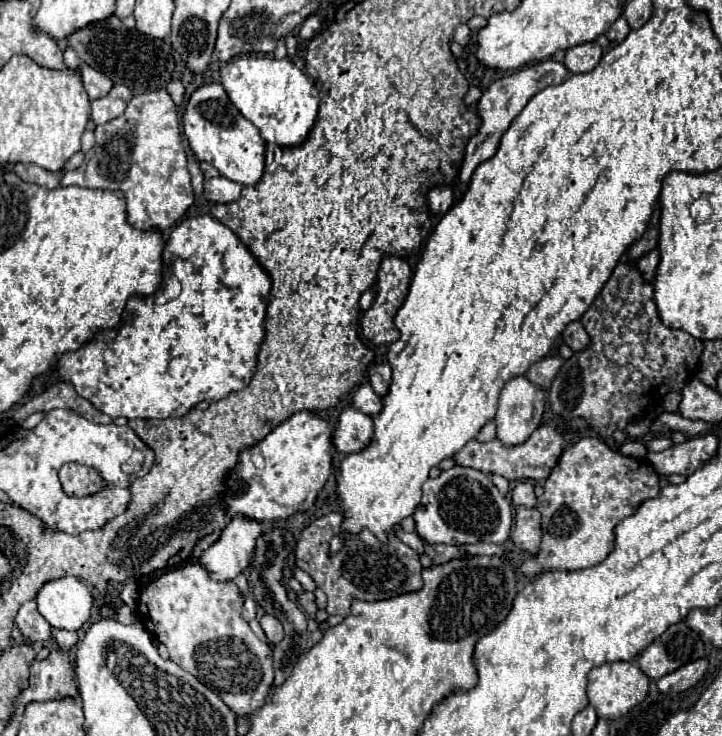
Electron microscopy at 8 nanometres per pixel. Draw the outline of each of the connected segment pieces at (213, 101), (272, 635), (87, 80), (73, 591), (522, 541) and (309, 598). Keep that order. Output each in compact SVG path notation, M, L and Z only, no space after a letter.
M204 84L192 92L182 116L184 136L200 162L212 164L224 178L236 184L256 184L264 172L264 140L258 128L248 122L228 100L222 84Z
M264 614L264 616L260 618L260 626L262 626L262 630L266 632L266 638L268 638L270 644L278 644L278 642L282 640L284 630L282 630L282 624L280 624L274 616Z
M84 64L80 68L80 74L82 74L82 82L84 82L84 88L86 88L90 100L102 98L112 90L112 80L106 78L102 72L90 68L88 64Z
M74 576L50 580L36 596L38 612L52 628L78 630L90 618L92 594L88 586Z
M516 506L516 518L514 518L514 532L512 532L512 542L516 548L536 554L540 548L540 512L536 508L522 508Z
M304 592L304 594L298 596L296 600L298 600L300 608L302 608L304 612L308 612L310 616L314 616L314 614L318 612L318 606L316 606L316 600L314 600L314 594L312 594L312 592Z

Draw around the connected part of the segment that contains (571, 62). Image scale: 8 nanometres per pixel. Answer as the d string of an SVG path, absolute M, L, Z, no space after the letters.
M586 42L580 46L574 46L566 52L564 58L564 66L572 72L572 74L580 74L580 72L590 72L596 68L596 64L602 58L602 48L598 42Z

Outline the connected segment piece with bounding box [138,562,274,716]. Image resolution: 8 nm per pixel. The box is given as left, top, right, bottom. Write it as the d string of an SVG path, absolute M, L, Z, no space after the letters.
M192 562L180 568L172 568L158 580L150 582L138 596L138 614L146 630L156 634L156 638L168 648L172 662L216 692L236 716L252 716L262 708L262 704L266 704L274 682L274 668L272 646L262 642L250 630L248 622L242 618L242 602L244 598L238 594L234 582L214 582L200 564Z

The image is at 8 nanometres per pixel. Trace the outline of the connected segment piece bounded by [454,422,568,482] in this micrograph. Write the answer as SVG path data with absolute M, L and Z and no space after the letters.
M554 422L550 424L544 424L540 426L524 444L518 444L518 446L510 446L510 448L504 448L498 440L492 440L492 442L486 442L486 444L480 444L476 440L470 440L456 456L456 464L460 466L468 466L468 468L476 468L484 474L500 474L508 480L536 480L536 482L542 482L550 476L552 468L556 466L560 454L562 454L562 446L566 444L568 436L564 432L560 432Z

